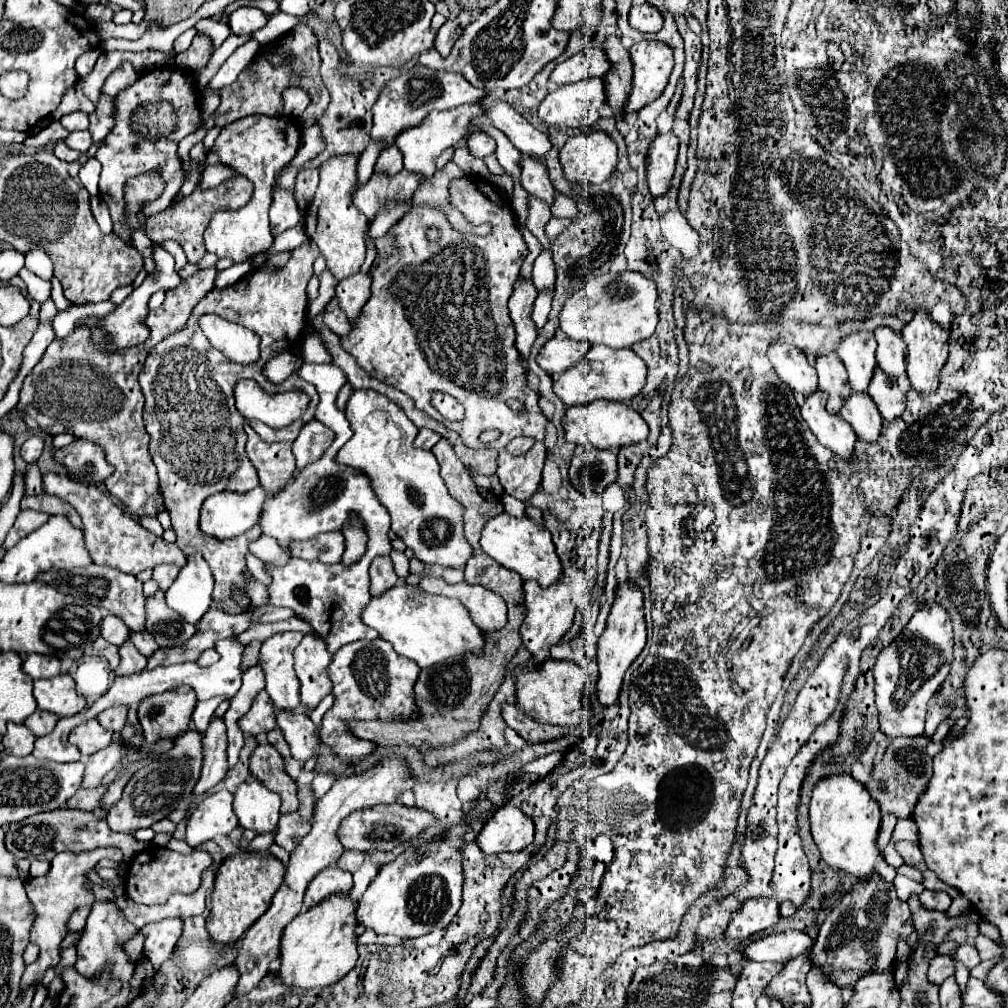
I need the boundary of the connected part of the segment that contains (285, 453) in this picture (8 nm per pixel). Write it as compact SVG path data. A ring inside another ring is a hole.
M245 425L245 433L247 457L257 469L261 487L265 491L275 491L287 485L287 481L295 473L295 457L291 451L291 443L267 443L249 425Z

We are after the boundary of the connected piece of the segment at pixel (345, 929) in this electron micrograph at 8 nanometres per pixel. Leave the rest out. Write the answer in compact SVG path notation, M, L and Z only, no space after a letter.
M335 893L297 915L287 927L281 941L281 967L279 975L291 987L301 989L323 989L343 979L359 957L357 953L357 905L351 901L349 893Z

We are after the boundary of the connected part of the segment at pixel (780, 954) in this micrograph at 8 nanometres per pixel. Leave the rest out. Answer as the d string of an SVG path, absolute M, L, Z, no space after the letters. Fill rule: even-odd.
M785 931L761 937L757 941L749 941L741 955L749 961L775 961L787 963L793 957L801 955L805 949L813 945L813 939L803 931Z

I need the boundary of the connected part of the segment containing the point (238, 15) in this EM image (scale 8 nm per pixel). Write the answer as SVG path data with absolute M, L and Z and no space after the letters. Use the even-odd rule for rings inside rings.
M239 7L229 15L229 29L235 35L245 35L261 29L267 23L267 15L255 7Z

